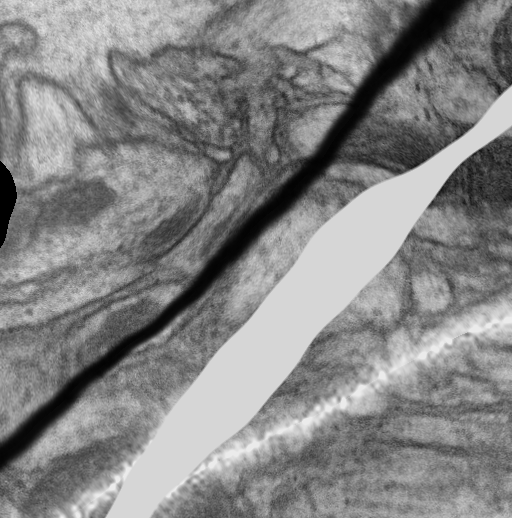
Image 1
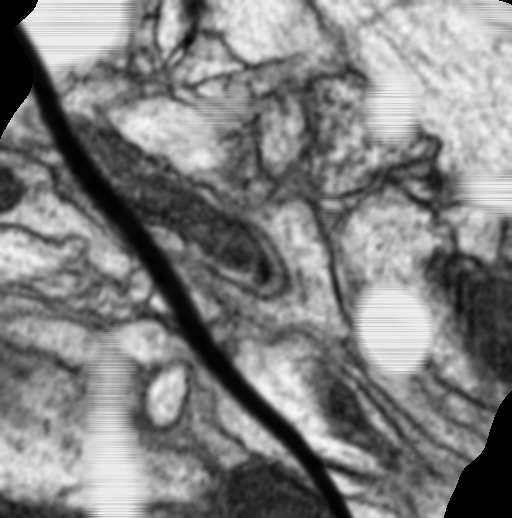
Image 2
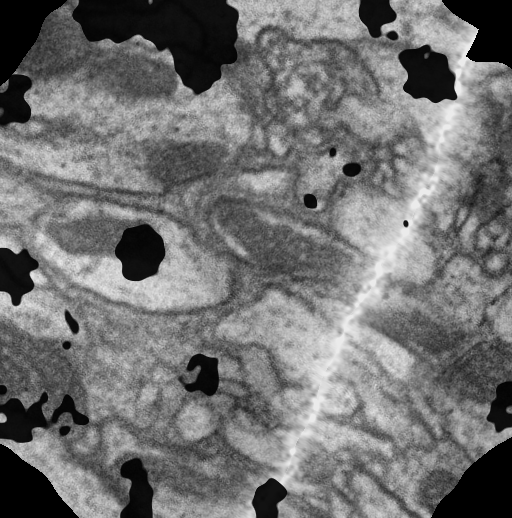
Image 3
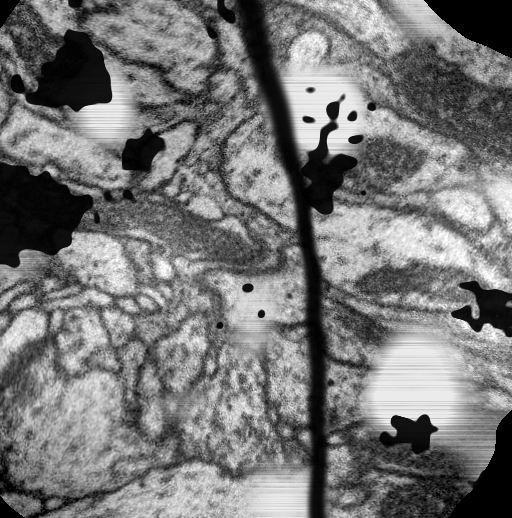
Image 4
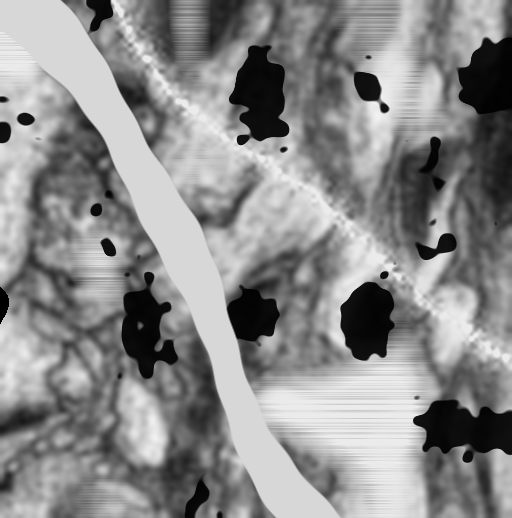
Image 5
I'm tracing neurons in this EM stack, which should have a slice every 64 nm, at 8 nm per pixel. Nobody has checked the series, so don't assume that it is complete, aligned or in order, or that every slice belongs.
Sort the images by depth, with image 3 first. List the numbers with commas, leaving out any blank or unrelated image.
3, 1, 2, 4, 5

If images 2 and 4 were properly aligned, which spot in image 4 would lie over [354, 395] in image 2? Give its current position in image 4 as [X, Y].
[379, 293]

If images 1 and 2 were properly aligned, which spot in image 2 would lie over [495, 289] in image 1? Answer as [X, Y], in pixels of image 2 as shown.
[74, 200]

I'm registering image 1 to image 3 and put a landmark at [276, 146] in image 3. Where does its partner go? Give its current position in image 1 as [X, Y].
[222, 156]

